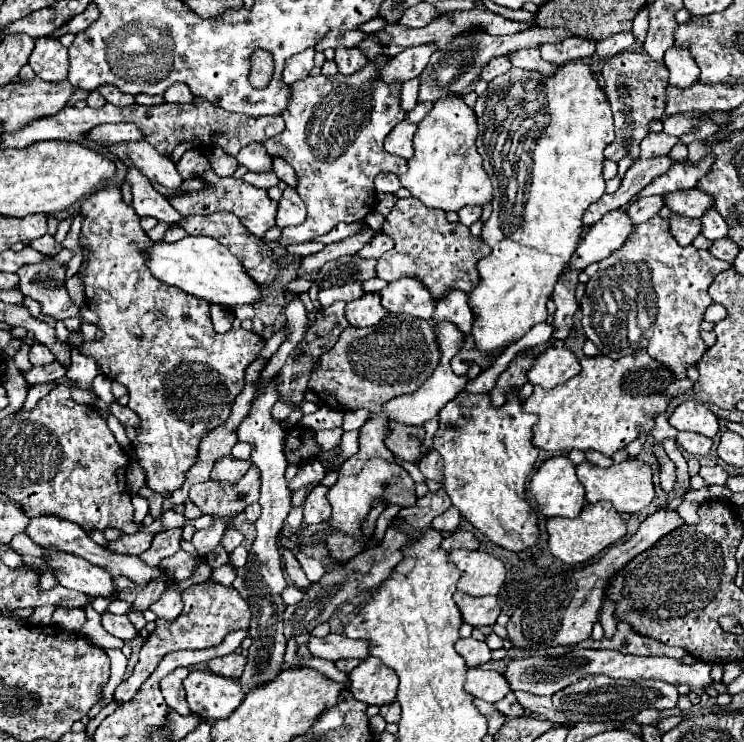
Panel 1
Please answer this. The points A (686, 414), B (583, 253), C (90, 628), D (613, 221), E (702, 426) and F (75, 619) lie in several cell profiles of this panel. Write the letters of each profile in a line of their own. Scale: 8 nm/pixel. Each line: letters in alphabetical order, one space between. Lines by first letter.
A E
B D
C
F

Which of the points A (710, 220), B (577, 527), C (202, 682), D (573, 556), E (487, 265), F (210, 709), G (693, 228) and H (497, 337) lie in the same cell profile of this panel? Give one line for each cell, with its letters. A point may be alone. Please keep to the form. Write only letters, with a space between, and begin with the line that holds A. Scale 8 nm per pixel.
A
B D
C F
E H
G

